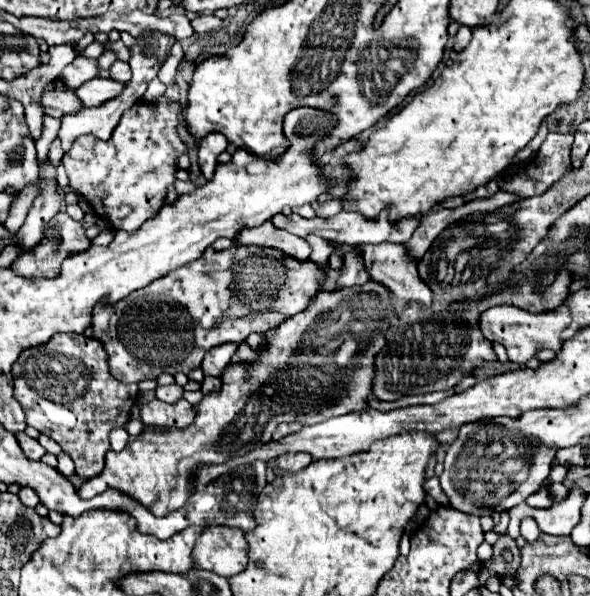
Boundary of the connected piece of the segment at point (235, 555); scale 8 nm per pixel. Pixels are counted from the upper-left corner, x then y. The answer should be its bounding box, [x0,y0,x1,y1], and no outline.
[192,526,248,576]

